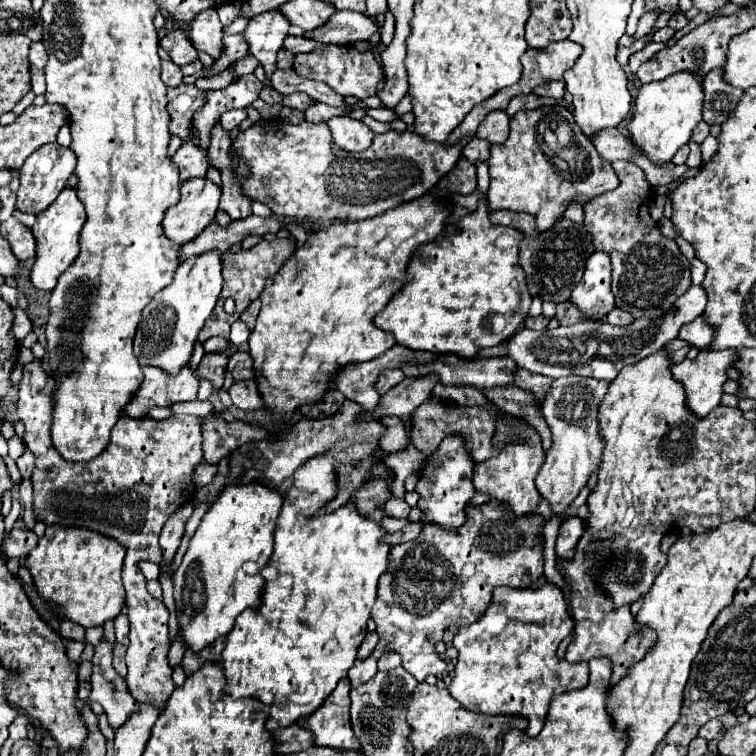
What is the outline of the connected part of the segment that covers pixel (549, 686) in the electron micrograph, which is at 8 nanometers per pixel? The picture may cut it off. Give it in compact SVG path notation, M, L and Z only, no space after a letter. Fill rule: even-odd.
M545 584L539 590L529 588L507 588L501 586L493 592L491 604L485 610L485 614L469 624L457 630L453 638L453 646L459 650L459 658L455 664L455 678L449 684L449 694L465 708L477 714L515 714L527 718L529 726L525 730L527 736L537 736L543 728L549 702L555 694L579 690L587 686L589 680L589 664L569 664L567 660L557 658L557 646L559 642L569 636L573 630L573 620L567 614L563 592L553 586Z

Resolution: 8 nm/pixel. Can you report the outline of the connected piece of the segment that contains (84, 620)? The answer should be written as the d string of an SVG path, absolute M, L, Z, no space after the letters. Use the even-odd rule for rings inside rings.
M49 526L37 548L33 548L25 558L25 566L33 576L39 598L53 604L49 610L57 620L71 620L83 628L103 626L107 620L113 620L125 604L125 590L121 584L123 546L119 546L113 538L91 534L91 530L63 530L63 526Z

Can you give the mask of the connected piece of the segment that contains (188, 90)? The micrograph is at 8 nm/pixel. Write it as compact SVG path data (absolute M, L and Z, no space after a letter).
M179 84L177 88L167 88L167 110L169 110L169 132L179 136L183 142L193 138L193 114L205 104L205 90L193 84Z

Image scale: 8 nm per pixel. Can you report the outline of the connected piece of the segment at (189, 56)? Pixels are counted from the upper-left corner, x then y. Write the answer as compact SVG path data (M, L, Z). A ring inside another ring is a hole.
M171 32L161 40L161 46L177 66L191 64L197 58L197 50L191 46L191 42L187 42L187 36L183 32Z

